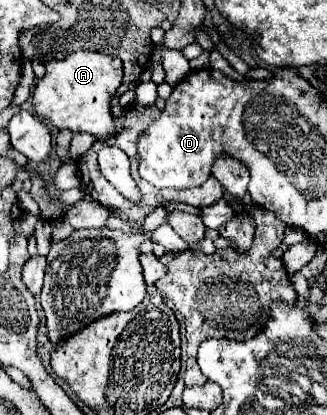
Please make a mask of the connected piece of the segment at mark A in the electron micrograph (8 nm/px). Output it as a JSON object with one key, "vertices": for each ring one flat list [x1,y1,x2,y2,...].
{"vertices":[[78,50,64,60,52,60,46,64,46,74,36,82,32,92,34,112,48,120,56,130,70,130,72,134,86,132,98,140,106,140,114,130,114,116,110,100,122,84,122,60,100,52]]}

